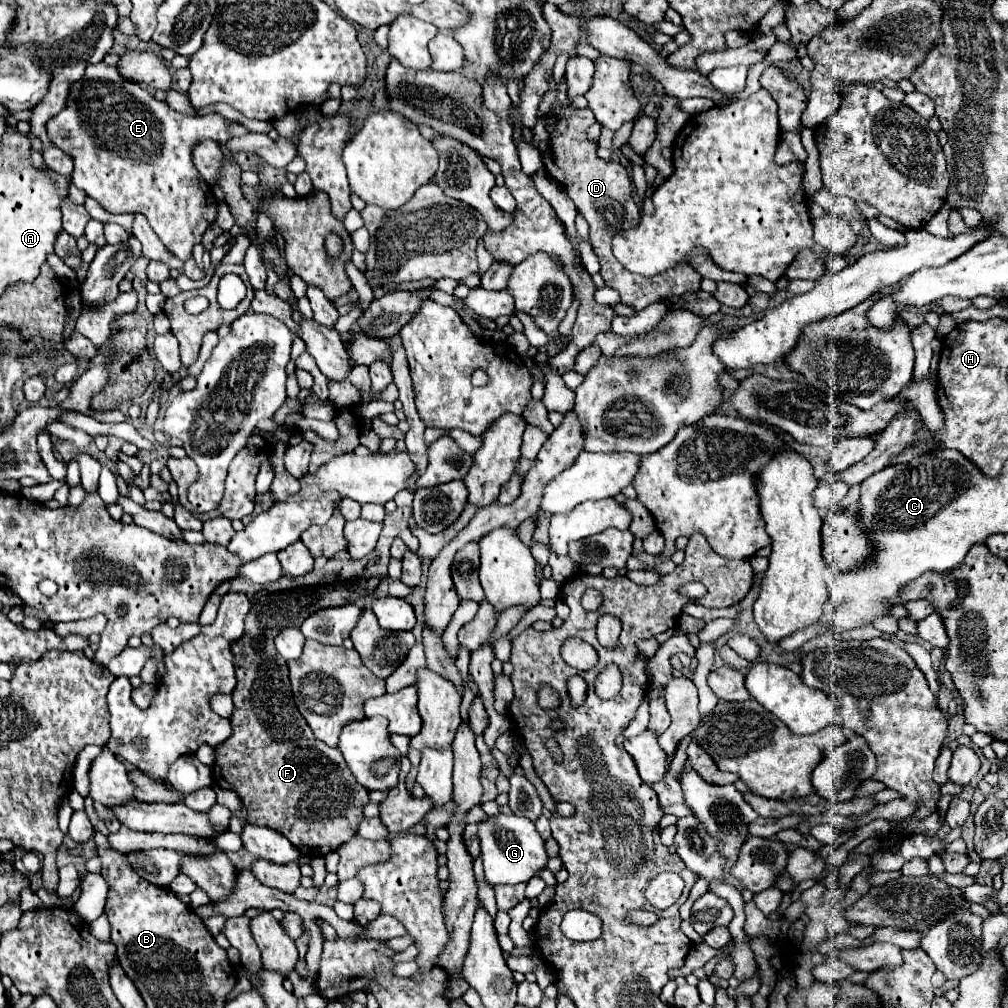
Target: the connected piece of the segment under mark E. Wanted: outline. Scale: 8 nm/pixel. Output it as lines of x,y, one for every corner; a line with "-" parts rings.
101,61
87,65
85,77
71,85
65,107
47,123
47,135
53,145
73,157
75,171
71,183
75,187
93,197
109,213
143,213
163,245
175,253
175,257
187,261
191,259
193,245
203,239
203,233
217,219
217,199
213,197
207,181
197,171
191,153
195,145
205,139
226,143
229,140
230,122
217,113
205,117
181,115
165,101
155,99
147,89
139,87
139,83
125,79
115,65

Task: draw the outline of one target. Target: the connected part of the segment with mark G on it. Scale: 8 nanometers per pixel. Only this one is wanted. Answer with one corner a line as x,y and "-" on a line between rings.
501,813
485,817
477,823
477,827
477,835
481,841
481,859
485,867
485,881
489,885
529,881
537,871
541,871
547,865
545,843
541,843
541,837
529,819
517,817
513,813

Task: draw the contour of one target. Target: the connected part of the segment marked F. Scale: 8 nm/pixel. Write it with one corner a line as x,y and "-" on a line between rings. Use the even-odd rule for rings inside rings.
353,577
353,579
343,579
343,581
333,581
333,583
327,583
327,585
317,585
317,587
299,587
299,589
289,589
289,591
281,591
279,593
269,593
269,595
263,595
263,603
253,603
247,619
245,619
245,633
241,639
237,639
233,645
231,645
231,653
233,653
233,661
235,661
235,677
237,677
237,687
233,689
233,705
237,703
237,709
233,709
233,715
231,715
231,727
233,727
233,733
227,741
223,741
225,745
231,745
231,747
221,747
217,745
215,749
215,763
213,763
213,781
225,789
233,789
239,797
241,797
241,803
245,805
247,813
249,813
249,821
253,825
263,825
263,827
269,827
269,829
275,829
279,831
281,835
285,835
299,851
301,855
307,855
307,857
319,857
319,855
325,855
325,853
331,853
335,849
339,849
343,843
347,843
359,829
359,823
363,821
363,807
369,803
369,791
363,789
361,785
357,785
355,777
349,773
345,761
343,761
343,755
337,747
329,747
325,745
323,741
317,741
313,737
313,731
309,729
307,721
301,717
301,713
297,711
295,707
295,701
291,697
291,689
289,689
289,673
287,673
287,663
281,661
277,657
277,651
275,651
275,645
273,645
273,639
275,635
281,631
281,627
285,625
295,625
299,627
309,615
317,613
319,609
327,609
327,607
341,607
341,605
347,605
347,603
359,603
359,601
365,601
367,597
371,597
371,593
375,593
375,589
379,587
379,583
383,581
383,577

